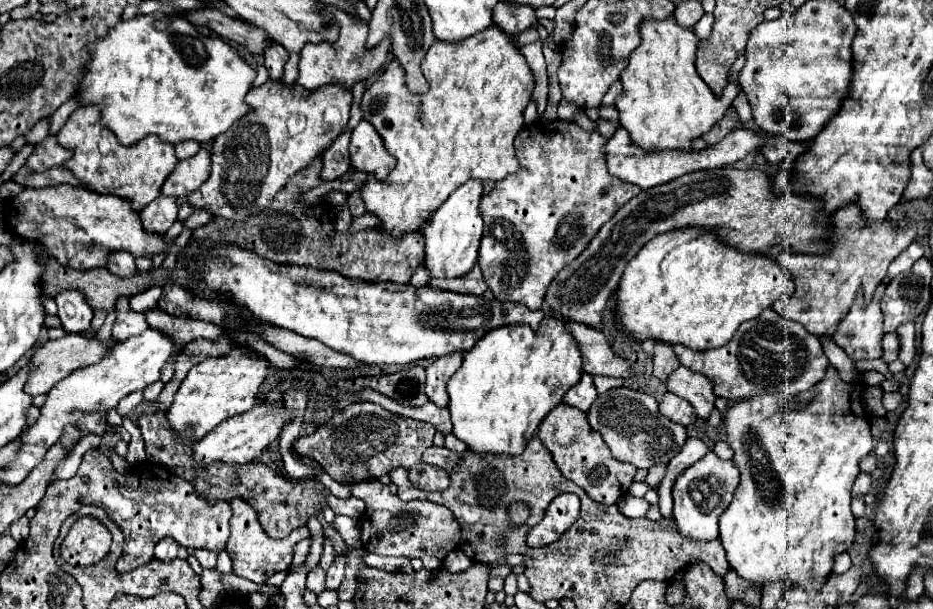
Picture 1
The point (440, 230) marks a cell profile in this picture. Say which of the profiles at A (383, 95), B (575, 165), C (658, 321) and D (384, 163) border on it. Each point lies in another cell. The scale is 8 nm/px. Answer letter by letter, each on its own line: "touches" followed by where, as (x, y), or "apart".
A: touches (448, 197)
B: touches (483, 228)
C: apart
D: apart

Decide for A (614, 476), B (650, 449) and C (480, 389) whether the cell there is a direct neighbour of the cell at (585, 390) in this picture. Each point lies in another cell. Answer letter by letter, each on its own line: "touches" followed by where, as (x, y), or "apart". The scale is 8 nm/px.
A: touches (575, 406)
B: touches (593, 402)
C: touches (572, 386)

